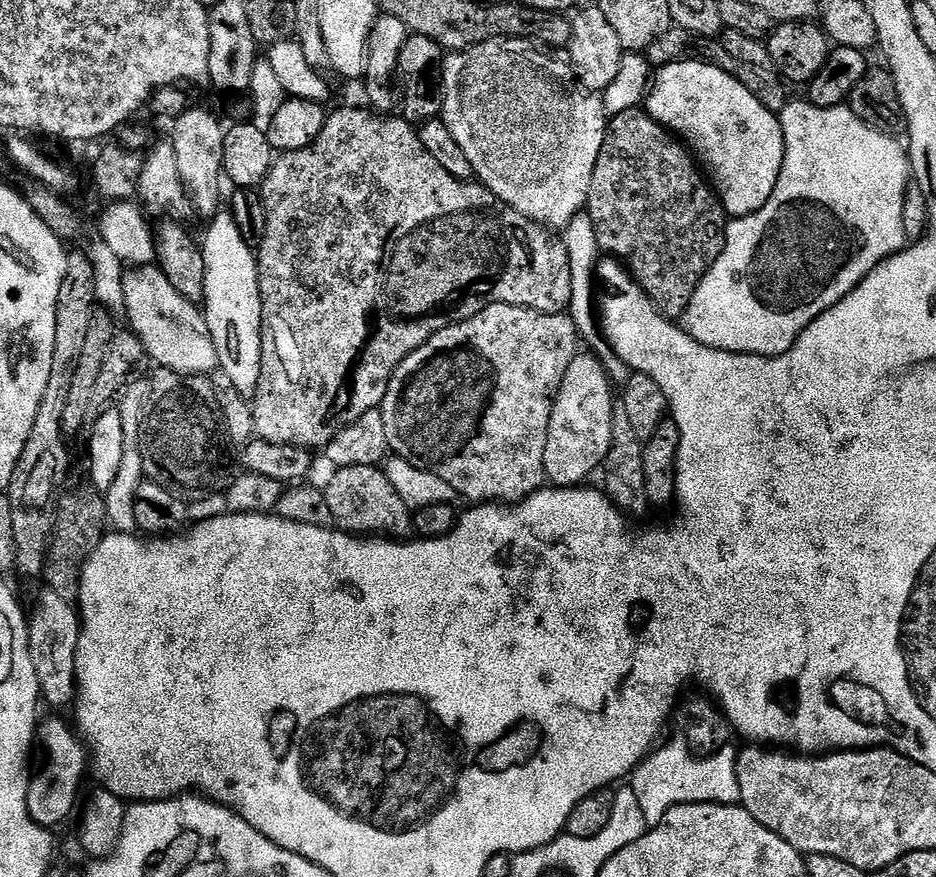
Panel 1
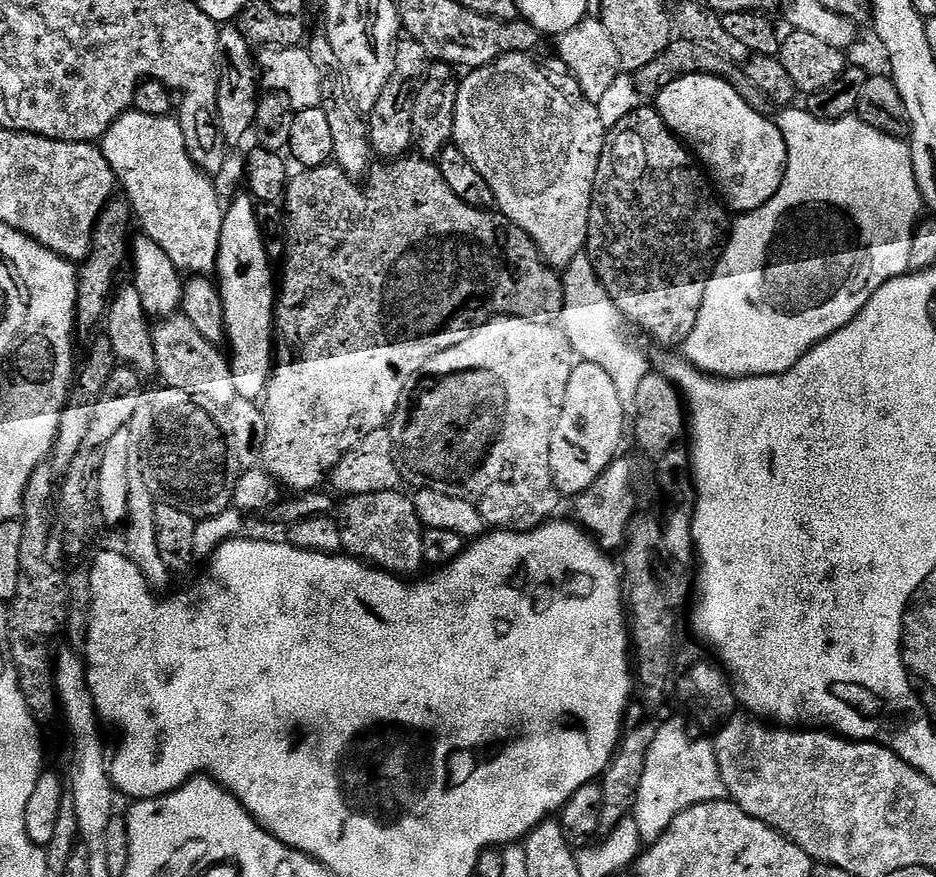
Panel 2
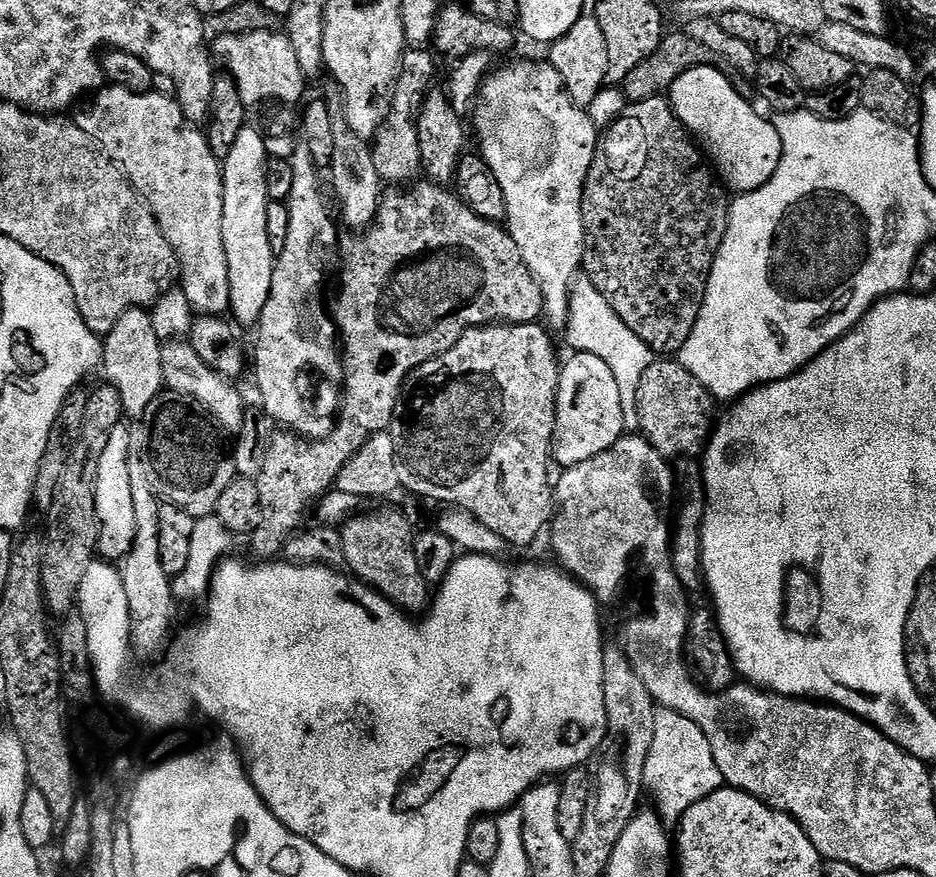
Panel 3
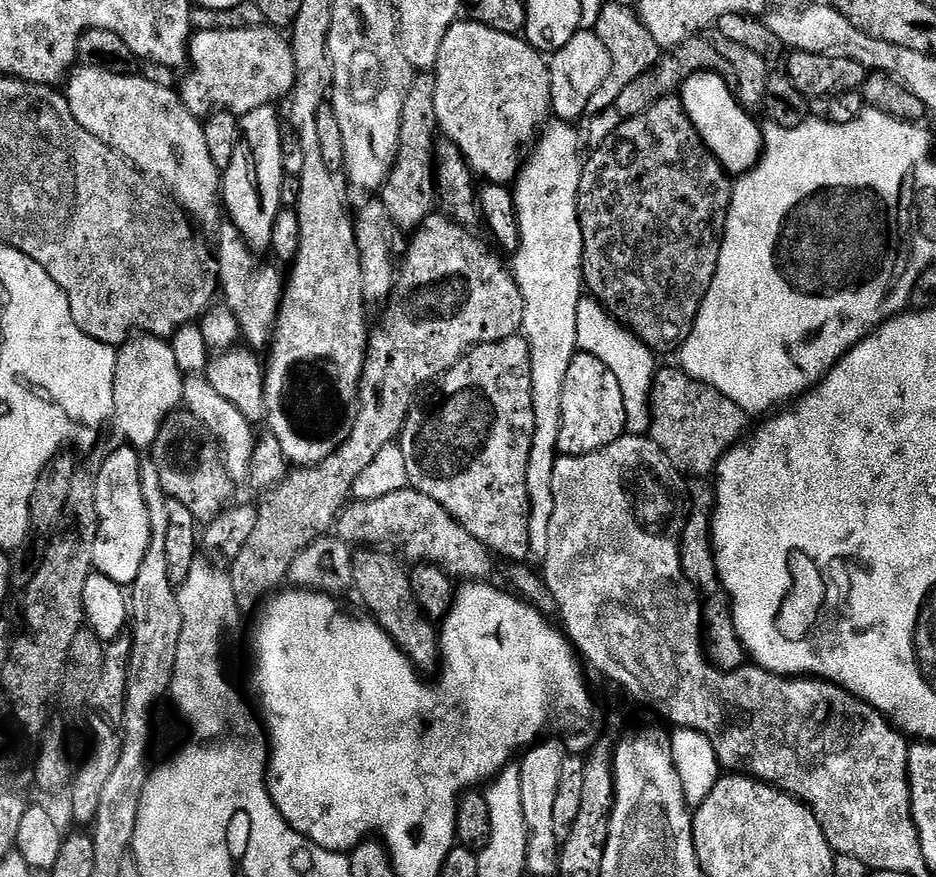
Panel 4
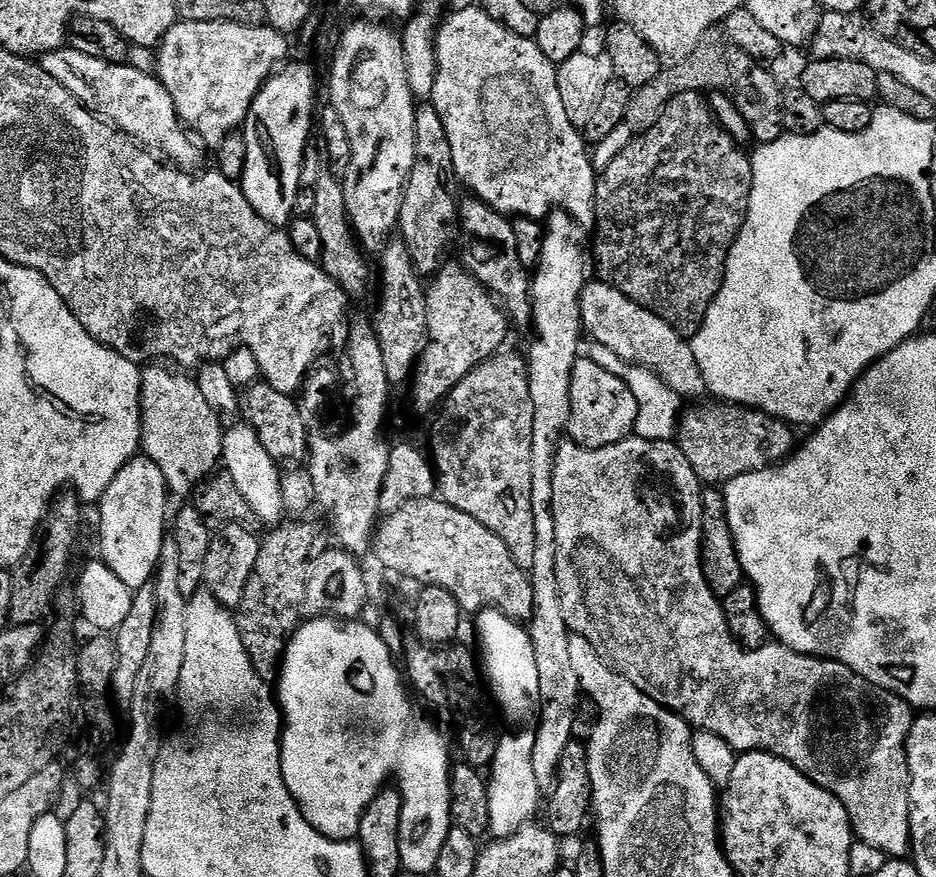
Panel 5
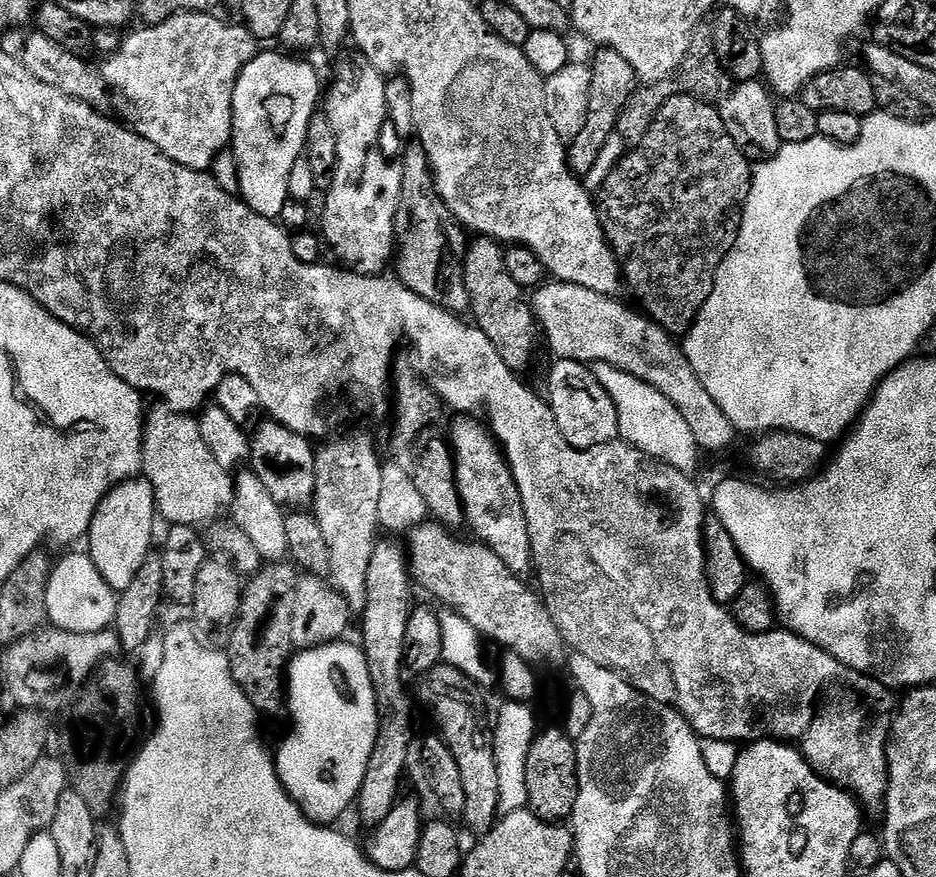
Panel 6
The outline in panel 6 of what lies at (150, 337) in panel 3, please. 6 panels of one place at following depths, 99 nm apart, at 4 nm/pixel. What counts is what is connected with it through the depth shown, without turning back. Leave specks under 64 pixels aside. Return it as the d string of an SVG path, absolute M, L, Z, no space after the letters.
M157 403L157 408L147 413L144 422L143 477L151 482L155 494L157 513L171 525L184 524L190 527L206 526L223 517L236 498L235 479L229 469L223 468L206 446L202 438L200 421L187 412L176 412L167 404Z

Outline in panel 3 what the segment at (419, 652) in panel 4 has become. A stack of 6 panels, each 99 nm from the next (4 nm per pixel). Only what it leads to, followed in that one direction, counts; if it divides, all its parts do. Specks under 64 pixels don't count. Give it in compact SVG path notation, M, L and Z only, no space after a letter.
M380 508L362 515L353 515L339 529L347 571L376 589L397 608L403 608L409 614L423 613L430 604L430 585L418 570L415 557L417 529L412 529L407 514L396 508Z

